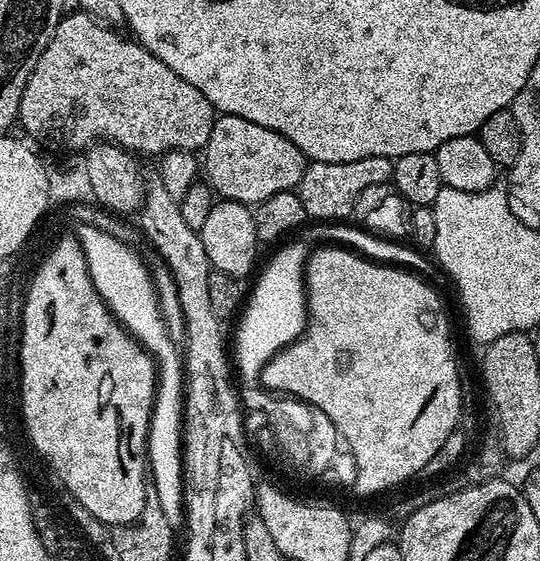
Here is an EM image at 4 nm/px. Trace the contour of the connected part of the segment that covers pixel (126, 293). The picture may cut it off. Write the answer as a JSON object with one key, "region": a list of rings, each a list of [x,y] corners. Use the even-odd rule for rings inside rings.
{"region":[[[79,223],[75,235],[84,249],[88,271],[100,297],[114,316],[153,357],[157,366],[158,386],[150,414],[149,438],[146,441],[147,465],[154,492],[163,507],[167,523],[179,529],[185,523],[181,481],[181,437],[183,415],[183,359],[167,333],[151,274],[142,256],[131,245],[111,237],[107,232]]]}

